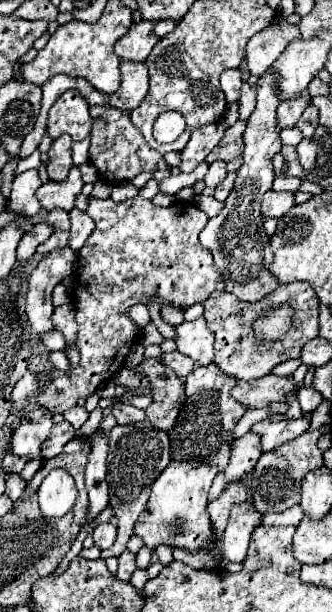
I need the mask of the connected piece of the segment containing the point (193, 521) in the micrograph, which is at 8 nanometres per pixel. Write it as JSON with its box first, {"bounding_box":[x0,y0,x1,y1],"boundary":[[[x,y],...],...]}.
{"bounding_box":[134,459,222,561],"boundary":[[[172,459],[172,463],[154,481],[148,505],[138,517],[134,533],[142,537],[150,549],[158,545],[168,545],[168,547],[180,547],[188,553],[208,551],[212,559],[222,561],[220,551],[214,547],[216,543],[212,539],[212,523],[206,513],[208,491],[216,475],[218,475],[218,469],[214,465]]]}

